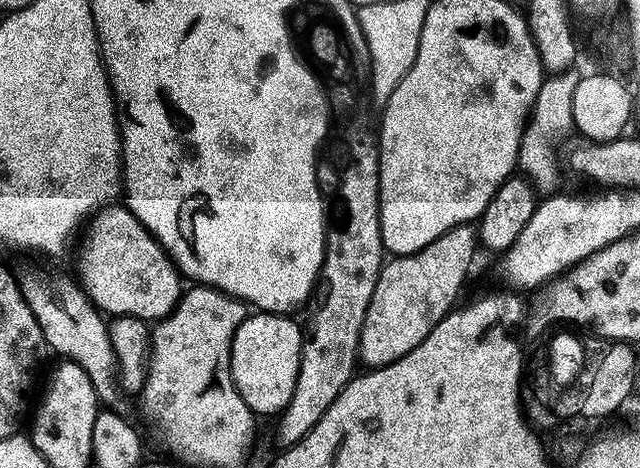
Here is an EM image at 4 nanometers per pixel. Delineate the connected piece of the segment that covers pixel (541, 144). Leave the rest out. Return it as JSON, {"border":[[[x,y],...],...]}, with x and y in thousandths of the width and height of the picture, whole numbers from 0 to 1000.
{"border":[[[861,162],[848,171],[831,226],[828,261],[817,278],[809,316],[811,359],[830,393],[850,417],[861,415],[870,400],[872,340],[888,297],[897,288],[897,248],[894,246],[894,203],[898,175],[888,165]]]}

